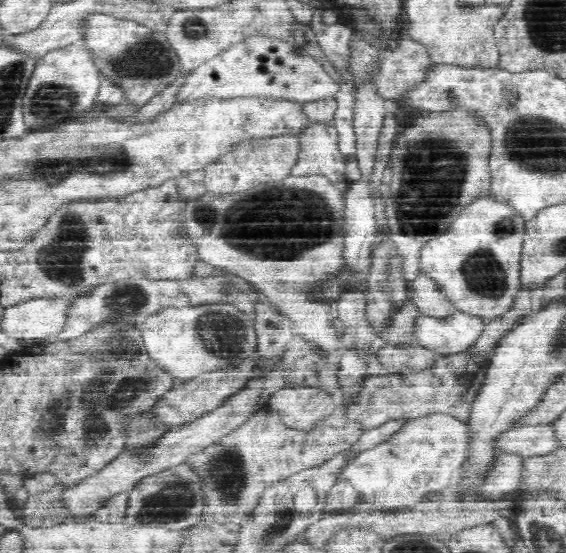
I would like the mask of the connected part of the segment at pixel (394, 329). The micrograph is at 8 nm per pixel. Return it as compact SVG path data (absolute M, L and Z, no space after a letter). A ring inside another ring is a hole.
M409 301L394 313L390 326L379 335L387 344L416 344L415 327L420 316L421 311Z

